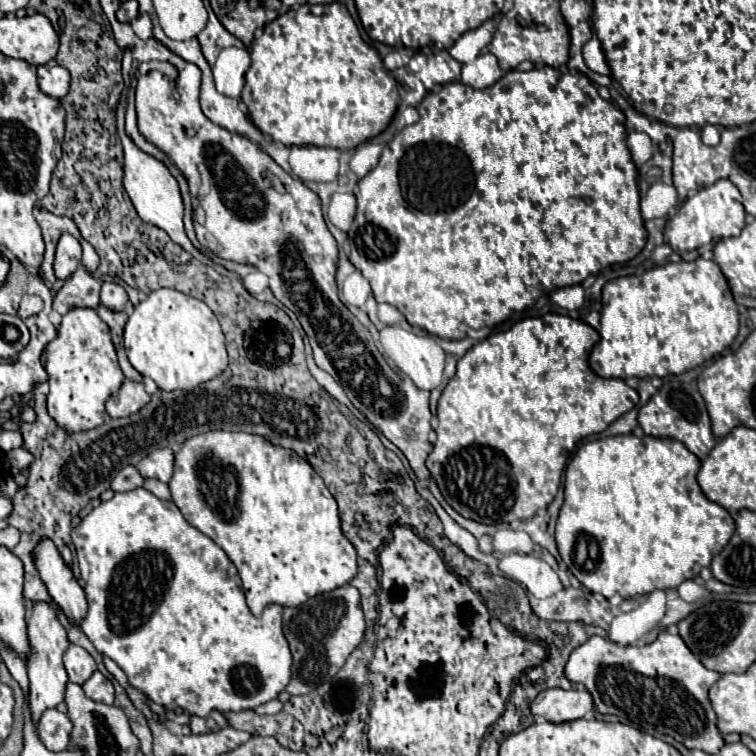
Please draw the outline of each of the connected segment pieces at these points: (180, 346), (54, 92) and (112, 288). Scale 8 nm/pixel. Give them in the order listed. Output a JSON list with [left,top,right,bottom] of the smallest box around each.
[[123,289,228,391],[38,61,70,99],[100,281,128,311]]

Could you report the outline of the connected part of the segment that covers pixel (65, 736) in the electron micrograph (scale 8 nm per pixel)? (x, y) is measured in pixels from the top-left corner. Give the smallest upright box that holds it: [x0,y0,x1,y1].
[38,709,72,751]

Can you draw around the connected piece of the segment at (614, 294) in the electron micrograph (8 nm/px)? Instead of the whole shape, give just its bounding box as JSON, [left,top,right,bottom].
[590,257,738,377]

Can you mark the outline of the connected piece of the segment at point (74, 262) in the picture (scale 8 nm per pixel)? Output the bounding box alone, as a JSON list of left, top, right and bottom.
[54,233,82,279]

